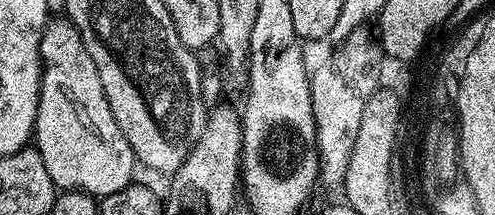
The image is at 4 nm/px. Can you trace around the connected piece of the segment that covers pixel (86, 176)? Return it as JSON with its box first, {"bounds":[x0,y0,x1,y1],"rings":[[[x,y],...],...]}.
{"bounds":[33,17,136,199],"rings":[[[65,17],[51,21],[42,34],[42,84],[34,121],[33,141],[44,156],[44,168],[59,191],[79,190],[95,199],[120,192],[135,181],[136,159],[100,84],[100,72],[88,56],[84,40]]]}

